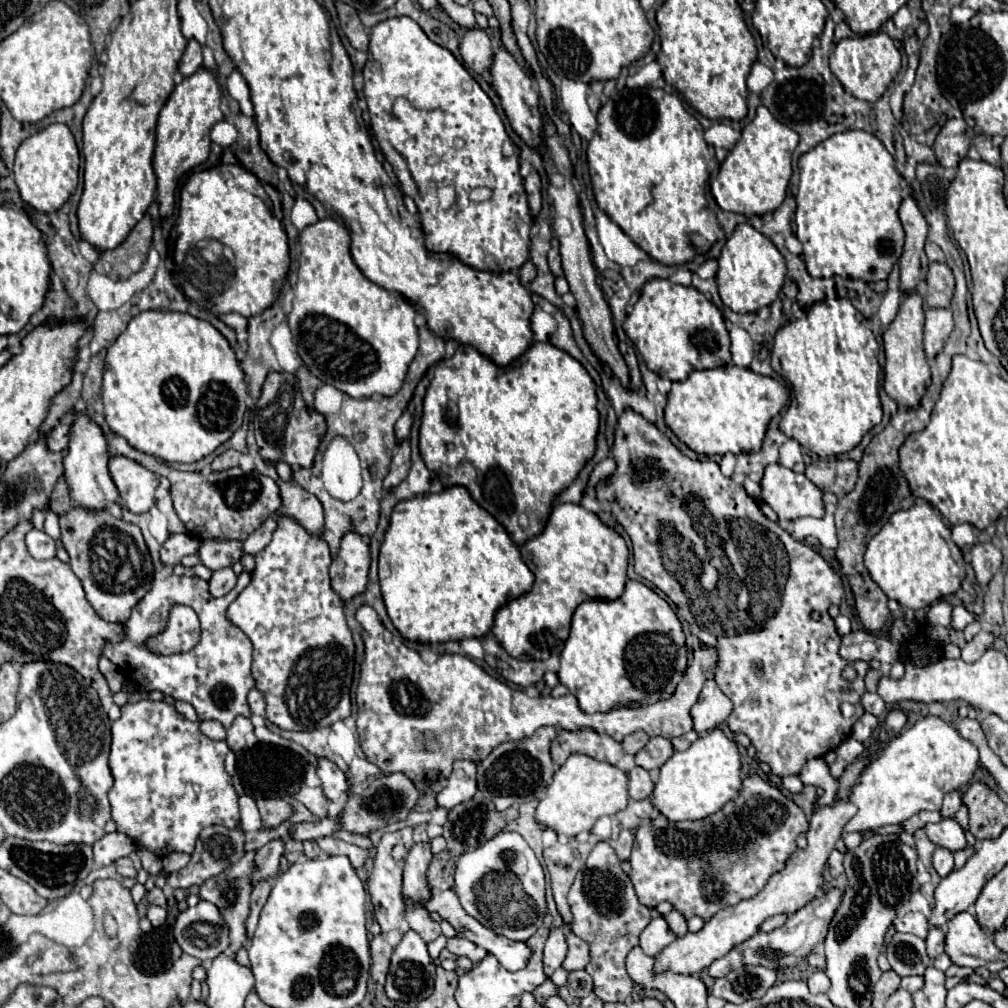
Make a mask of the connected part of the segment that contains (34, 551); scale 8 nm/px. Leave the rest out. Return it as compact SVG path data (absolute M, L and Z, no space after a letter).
M32 528L26 534L26 548L32 554L32 558L36 558L36 560L46 560L46 558L56 556L54 540L48 534L44 534L42 530L36 530L36 528Z

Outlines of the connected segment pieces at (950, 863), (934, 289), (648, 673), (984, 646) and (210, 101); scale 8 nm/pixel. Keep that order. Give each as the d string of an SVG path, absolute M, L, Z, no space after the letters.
M938 846L938 848L934 850L932 864L934 864L934 868L936 868L936 872L938 872L940 876L946 876L946 874L952 872L952 868L954 868L954 854L948 852L948 848L940 848L940 846Z
M930 262L926 282L928 282L926 304L930 308L950 308L950 300L954 294L952 270L942 262Z
M628 580L626 582L626 588L622 592L620 598L616 600L586 600L582 602L574 616L572 616L572 630L570 630L570 638L566 640L566 646L560 654L560 670L558 670L558 678L560 682L578 698L578 704L584 712L588 714L594 714L594 712L608 712L612 708L618 708L618 706L648 706L648 704L654 704L658 700L664 700L668 698L674 688L678 686L678 682L682 680L684 676L684 670L686 670L686 642L684 642L684 632L682 632L682 624L676 616L676 612L670 608L670 604L656 592L652 590L650 586L642 584L642 582L636 582L636 580Z
M980 630L964 648L962 648L962 658L966 662L974 662L978 660L994 642L994 634L988 630Z
M200 68L196 74L176 84L168 102L160 110L158 126L156 126L154 172L158 178L156 204L158 204L160 220L172 216L174 202L176 202L174 194L180 178L188 170L206 162L210 154L210 128L220 120L224 120L224 114L220 112L220 88L212 72L208 72L206 68Z

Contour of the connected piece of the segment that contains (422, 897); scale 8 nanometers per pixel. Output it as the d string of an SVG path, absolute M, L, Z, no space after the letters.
M422 842L422 844L414 844L412 850L406 856L406 864L404 864L404 888L402 894L406 898L412 898L414 902L424 904L430 896L430 890L426 886L426 868L432 860L432 852L430 852L430 844Z

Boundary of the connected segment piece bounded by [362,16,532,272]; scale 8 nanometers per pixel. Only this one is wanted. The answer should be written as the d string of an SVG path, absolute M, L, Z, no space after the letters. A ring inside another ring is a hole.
M408 16L382 20L370 30L368 62L362 69L362 74L363 93L368 102L372 130L386 160L394 168L404 194L408 194L412 200L418 200L422 230L426 234L426 248L430 252L454 254L464 264L476 270L506 272L520 268L529 258L528 234L532 216L528 210L528 196L524 192L524 184L520 182L518 152L510 156L504 154L504 142L508 142L510 138L500 114L496 112L496 106L480 88L480 84L468 74L468 70L454 58L450 50L432 42L424 34L424 30ZM430 158L440 160L436 164L428 164ZM446 186L454 188L456 196L448 208L442 208L438 190ZM478 186L490 188L492 198L486 202L468 202L464 194Z

